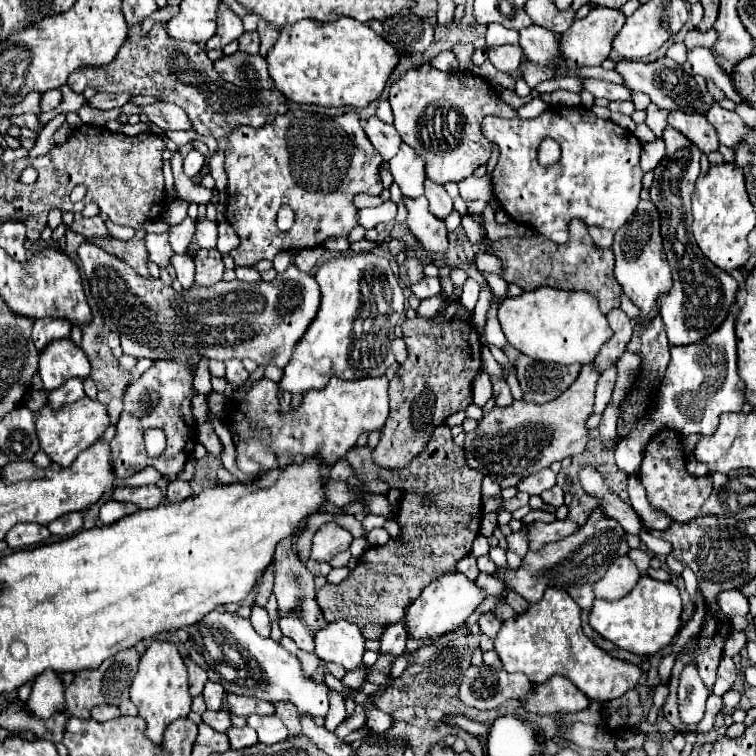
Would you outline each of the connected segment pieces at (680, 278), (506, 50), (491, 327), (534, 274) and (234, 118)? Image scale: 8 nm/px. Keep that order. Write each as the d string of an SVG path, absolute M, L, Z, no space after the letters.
M670 126L664 130L662 140L666 144L666 154L660 160L660 164L654 168L650 200L660 212L662 240L672 268L674 286L660 300L660 316L664 320L666 336L670 344L692 344L712 334L728 316L736 300L738 282L728 272L722 272L718 266L710 264L706 256L702 256L690 232L690 220L692 220L690 196L694 190L694 182L700 174L702 152L698 152L698 148L694 148L694 144L690 144L690 140L682 136L682 132Z
M512 44L488 48L488 60L502 72L514 72L524 60L524 52L520 46L512 46Z
M490 300L490 308L486 314L486 326L484 326L484 340L486 340L486 344L498 346L500 350L504 350L508 346L508 340L498 324L498 316L496 316L498 306L500 306L500 300Z
M578 218L570 222L570 240L566 244L554 244L544 236L504 238L490 246L490 250L494 250L494 254L502 260L504 280L518 284L524 290L540 286L582 290L598 298L600 310L604 314L620 306L622 288L614 280L614 252L610 248L598 248L588 234L588 226Z
M154 24L150 34L144 34L142 28L130 28L126 42L110 64L102 68L78 68L78 72L68 76L68 86L76 94L82 94L86 88L94 88L96 92L128 92L134 96L150 94L164 102L174 102L186 110L196 134L210 134L214 138L228 136L242 124L256 128L264 126L288 110L286 98L278 90L256 92L234 88L224 82L214 72L206 50L192 42L170 40L166 24Z

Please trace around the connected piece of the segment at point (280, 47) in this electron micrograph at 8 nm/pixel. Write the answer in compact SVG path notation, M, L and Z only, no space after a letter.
M340 16L330 24L302 20L282 28L266 60L276 88L292 102L362 108L380 96L390 72L398 64L398 56L398 50L370 30L368 24Z

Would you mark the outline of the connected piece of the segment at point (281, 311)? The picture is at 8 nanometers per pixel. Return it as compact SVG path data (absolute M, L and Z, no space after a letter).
M82 242L78 248L78 256L84 266L84 274L90 284L90 292L100 308L104 322L110 326L112 332L120 336L124 354L132 354L136 358L150 358L150 360L184 360L184 358L214 358L214 360L230 360L230 358L250 358L260 366L274 364L278 368L290 362L290 352L294 344L302 340L306 328L310 328L310 320L314 320L318 312L318 304L322 292L318 282L308 272L290 264L286 272L278 274L272 282L220 282L214 286L192 286L178 294L174 288L164 286L162 280L142 278L136 270L132 270L120 258L104 252L102 248Z

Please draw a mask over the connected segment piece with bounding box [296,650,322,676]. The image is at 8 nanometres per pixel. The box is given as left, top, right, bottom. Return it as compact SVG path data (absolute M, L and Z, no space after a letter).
M298 650L296 656L298 656L298 660L300 660L300 666L302 666L304 676L312 676L312 674L318 670L318 666L322 664L314 654L308 654L308 652L302 652L302 650Z

